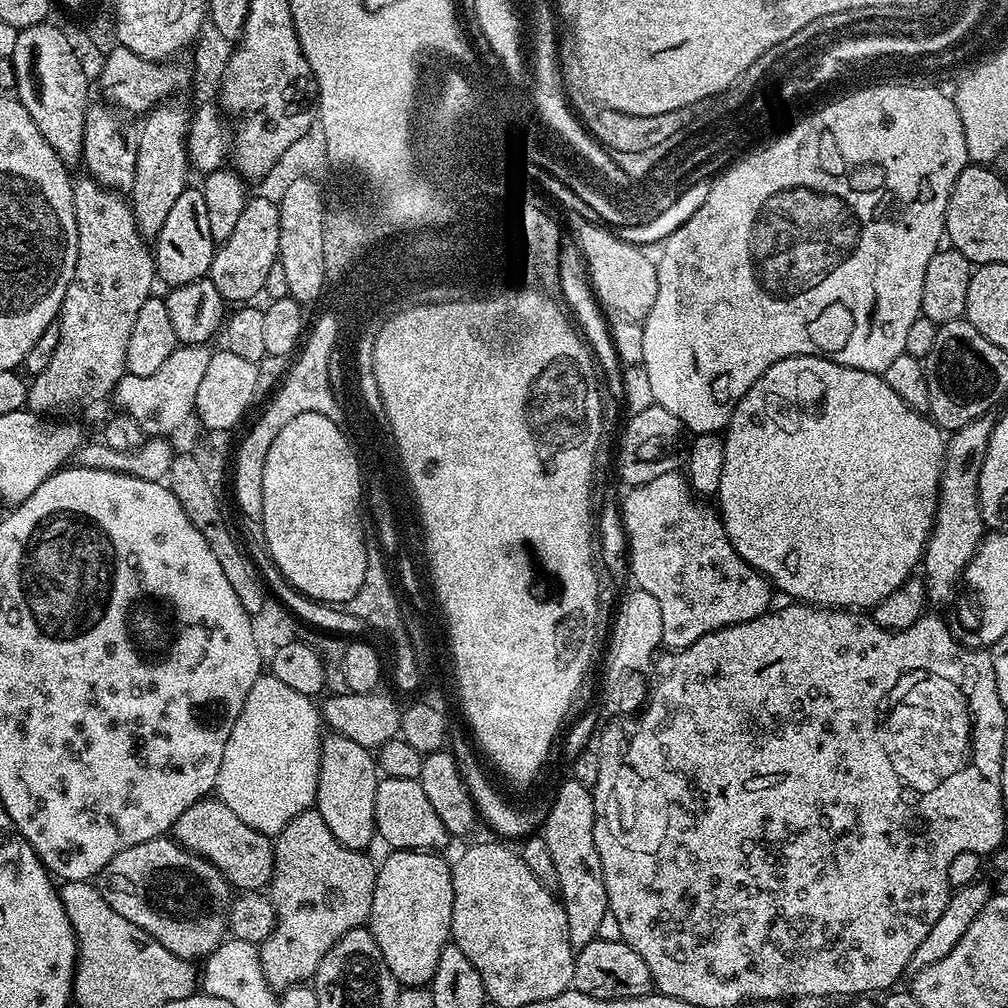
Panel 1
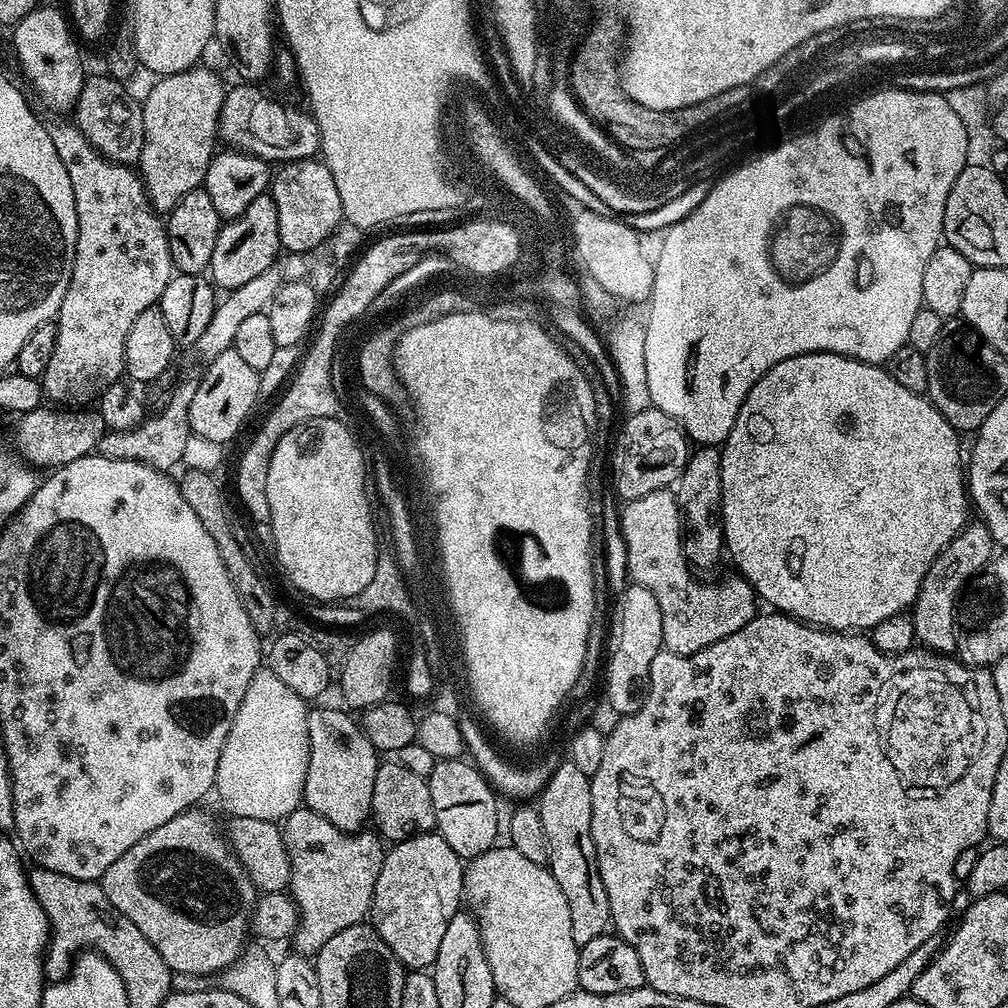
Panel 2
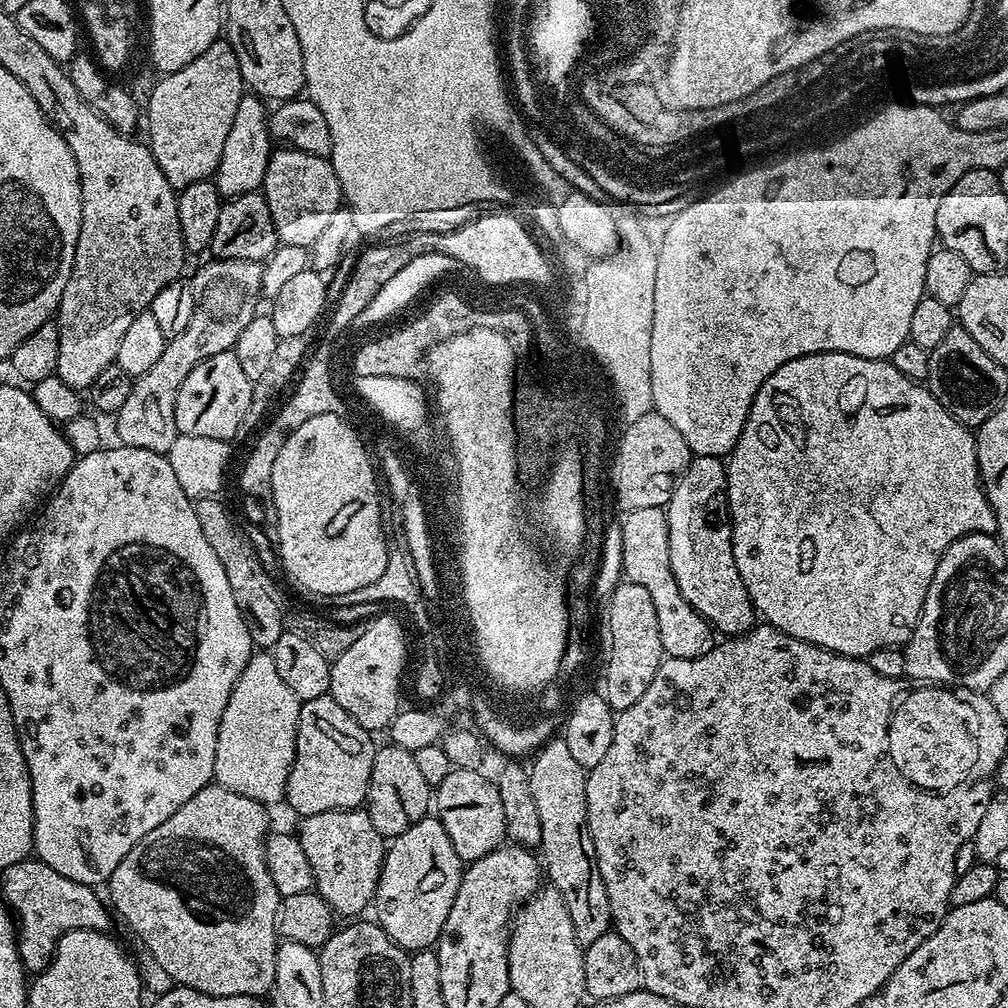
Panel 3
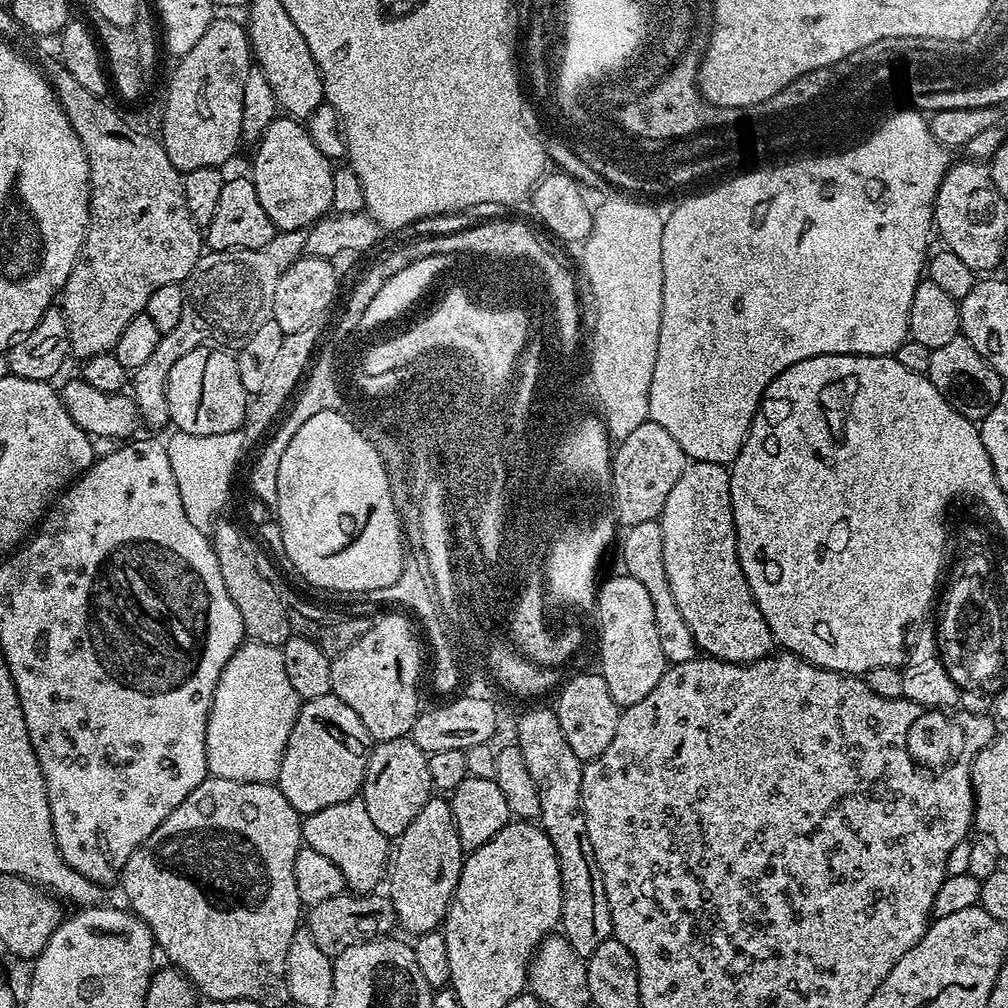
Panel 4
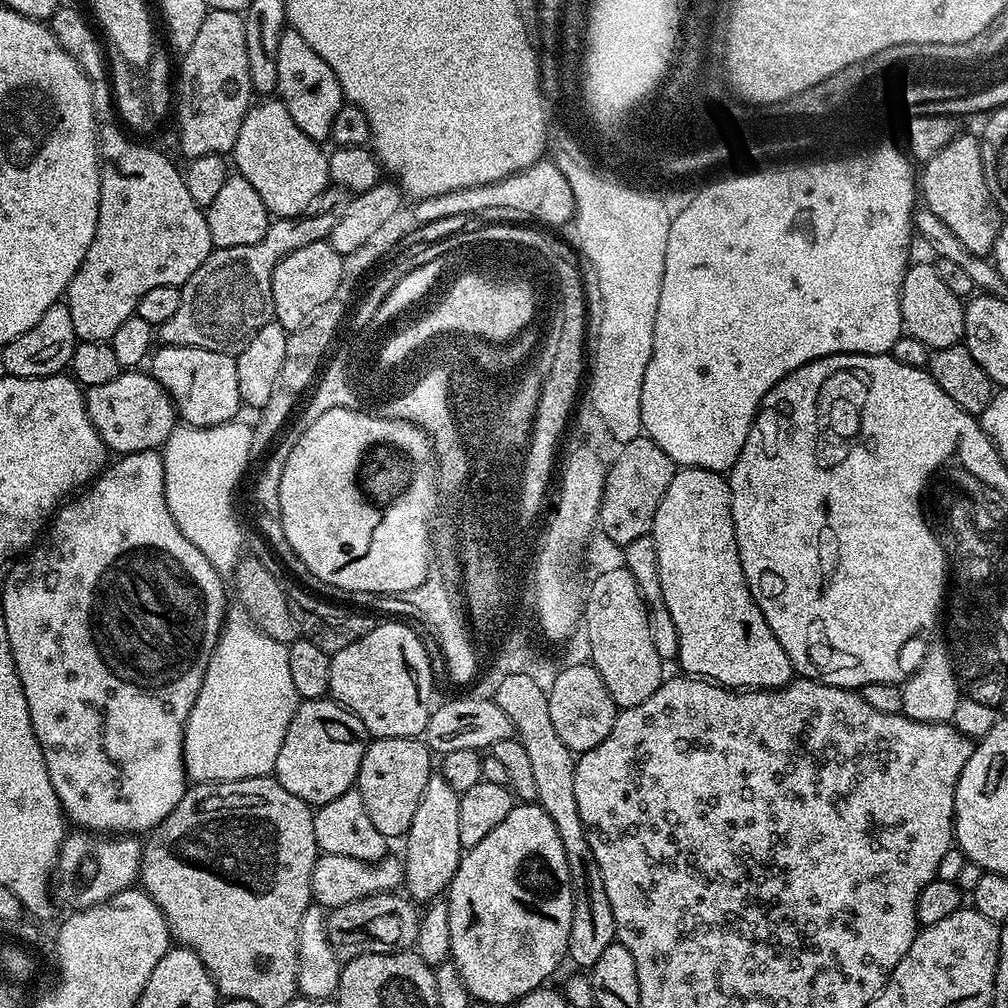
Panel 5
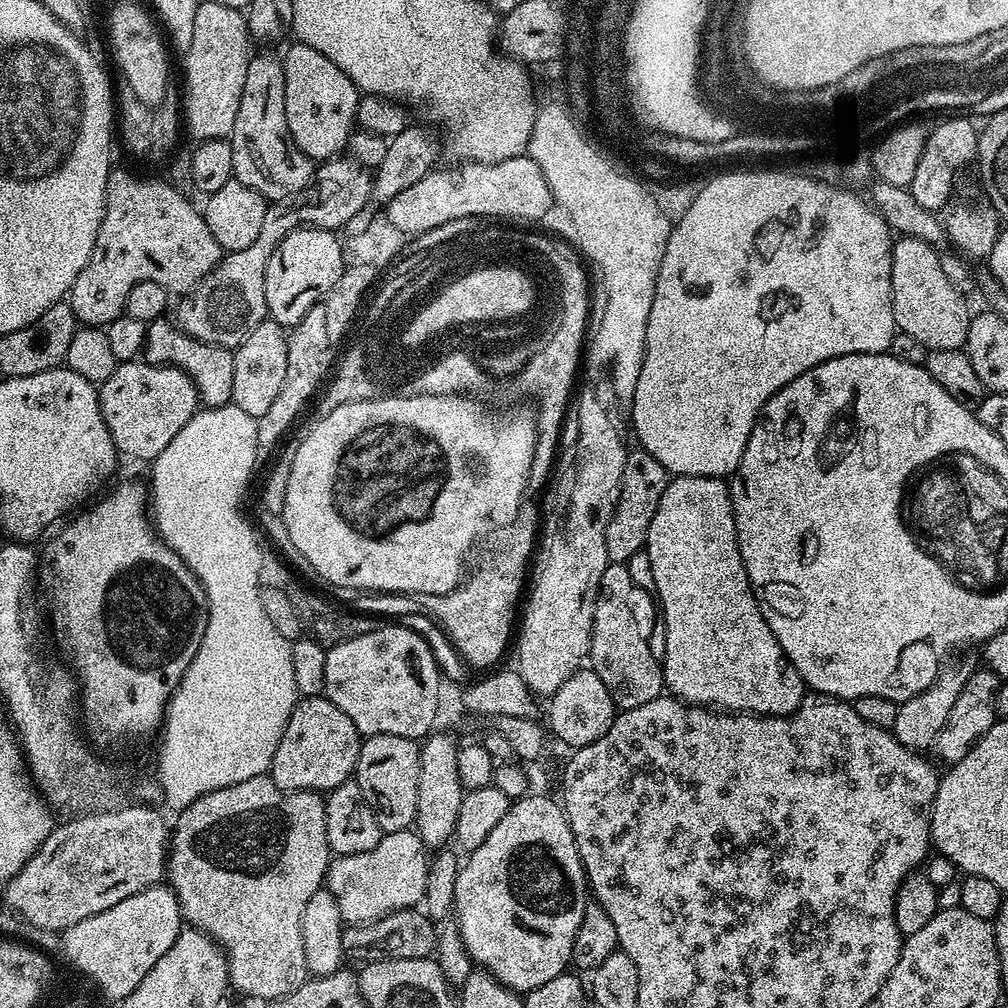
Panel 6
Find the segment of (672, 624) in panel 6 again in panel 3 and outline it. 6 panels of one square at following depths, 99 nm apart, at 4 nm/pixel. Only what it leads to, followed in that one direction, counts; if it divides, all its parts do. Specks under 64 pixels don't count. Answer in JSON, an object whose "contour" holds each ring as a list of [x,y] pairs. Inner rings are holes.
{"contour":[[[693,455],[672,490],[666,515],[670,570],[682,598],[686,598],[717,633],[724,632],[720,634],[731,638],[749,632],[757,623],[758,613],[748,597],[742,574],[738,574],[738,566],[734,566],[727,499],[712,500],[715,496],[723,497],[727,486],[728,470],[721,457]]]}

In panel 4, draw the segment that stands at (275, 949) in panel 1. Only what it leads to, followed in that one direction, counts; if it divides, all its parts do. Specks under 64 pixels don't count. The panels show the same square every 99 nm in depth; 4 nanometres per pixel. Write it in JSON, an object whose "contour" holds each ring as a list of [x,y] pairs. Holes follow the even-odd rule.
{"contour":[[[363,795],[351,796],[346,802],[334,802],[326,810],[307,813],[302,820],[302,840],[318,854],[330,858],[338,870],[342,870],[345,885],[356,894],[372,894],[377,891],[380,879],[385,879],[390,868],[389,837],[374,826],[370,813],[366,810]]]}

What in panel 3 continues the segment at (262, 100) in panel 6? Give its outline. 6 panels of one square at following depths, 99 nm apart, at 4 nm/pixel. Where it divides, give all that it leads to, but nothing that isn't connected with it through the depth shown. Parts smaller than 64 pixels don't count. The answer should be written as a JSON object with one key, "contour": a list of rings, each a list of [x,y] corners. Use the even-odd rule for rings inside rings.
{"contour":[[[280,146],[275,149],[266,166],[266,178],[264,179],[263,194],[270,206],[270,218],[274,218],[276,238],[280,244],[290,246],[302,246],[311,249],[316,239],[321,237],[322,230],[329,225],[333,213],[342,206],[342,193],[338,174],[332,168],[331,159],[306,154],[297,148]]]}

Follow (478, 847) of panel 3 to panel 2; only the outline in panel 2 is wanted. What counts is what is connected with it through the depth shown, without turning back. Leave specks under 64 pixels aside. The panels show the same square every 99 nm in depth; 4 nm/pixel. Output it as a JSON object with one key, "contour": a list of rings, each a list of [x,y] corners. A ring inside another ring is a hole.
{"contour":[[[467,759],[458,760],[437,760],[434,770],[426,777],[428,789],[430,790],[430,802],[434,802],[434,818],[436,819],[435,831],[440,833],[440,837],[458,854],[461,860],[467,862],[473,860],[478,854],[486,854],[486,850],[497,847],[496,835],[502,832],[502,812],[496,805],[498,801],[497,793],[494,791],[487,778],[482,775],[476,765]]]}

